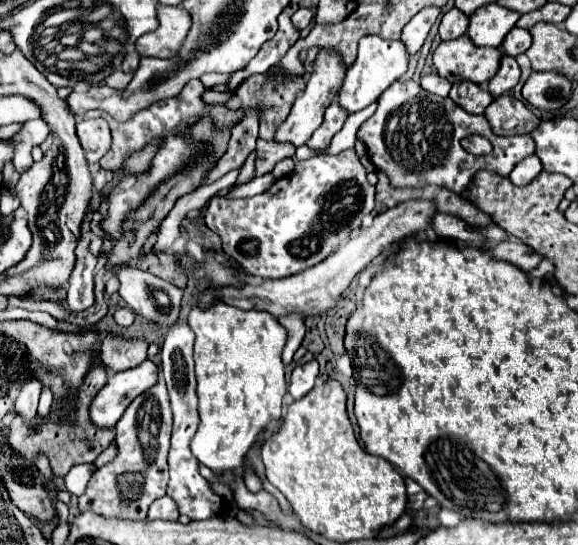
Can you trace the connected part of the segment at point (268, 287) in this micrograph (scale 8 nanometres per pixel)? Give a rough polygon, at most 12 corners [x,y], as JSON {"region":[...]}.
{"region":[[429,201],[375,217],[319,265],[283,279],[239,273],[221,301],[275,317],[321,315],[385,247],[427,229]]}

